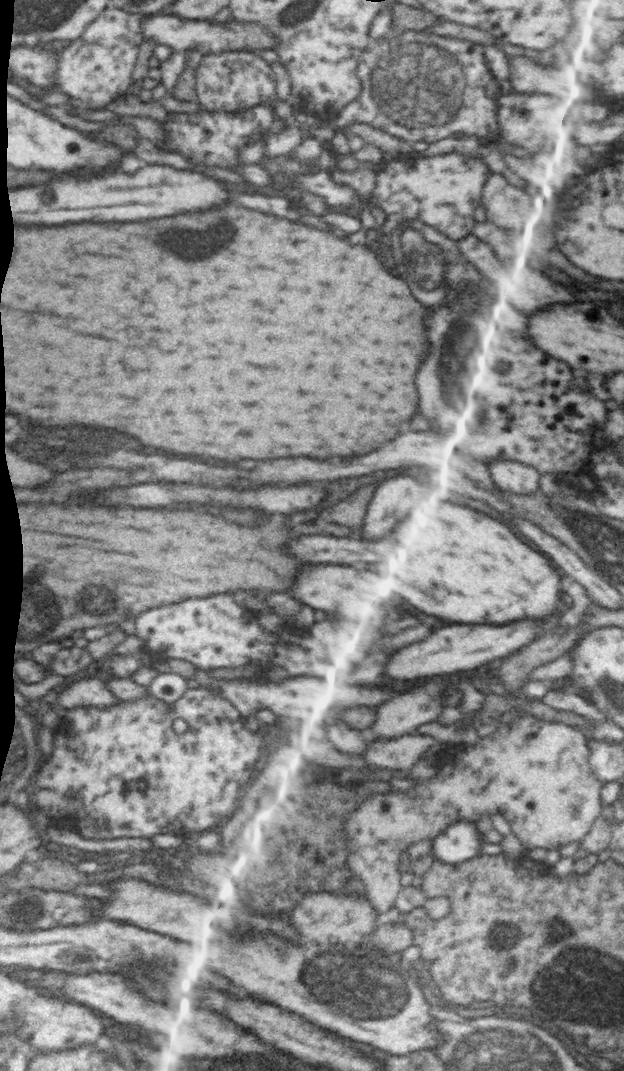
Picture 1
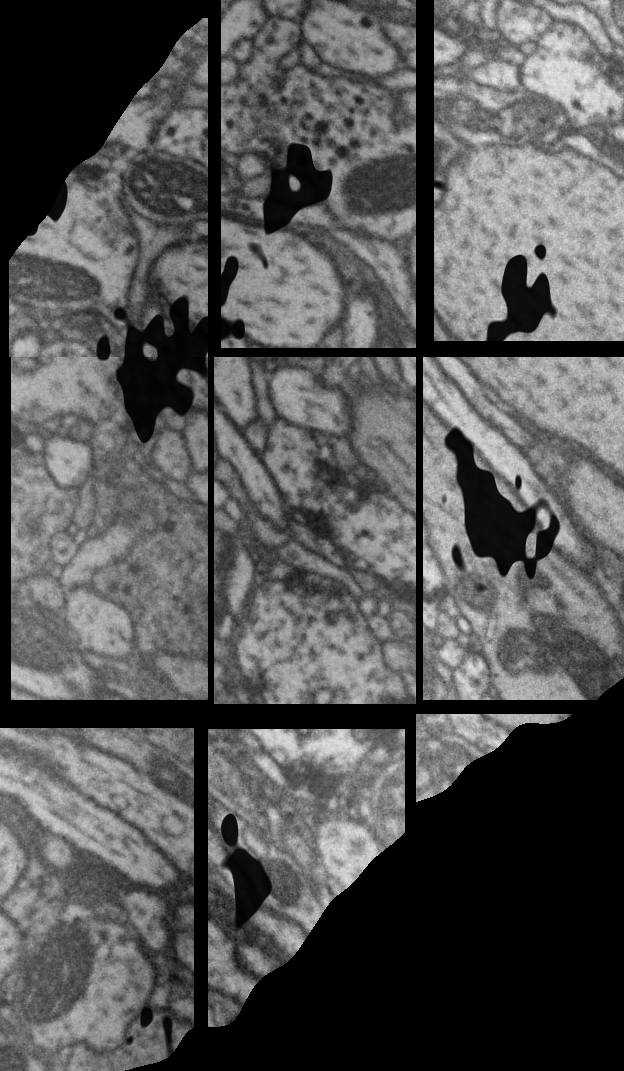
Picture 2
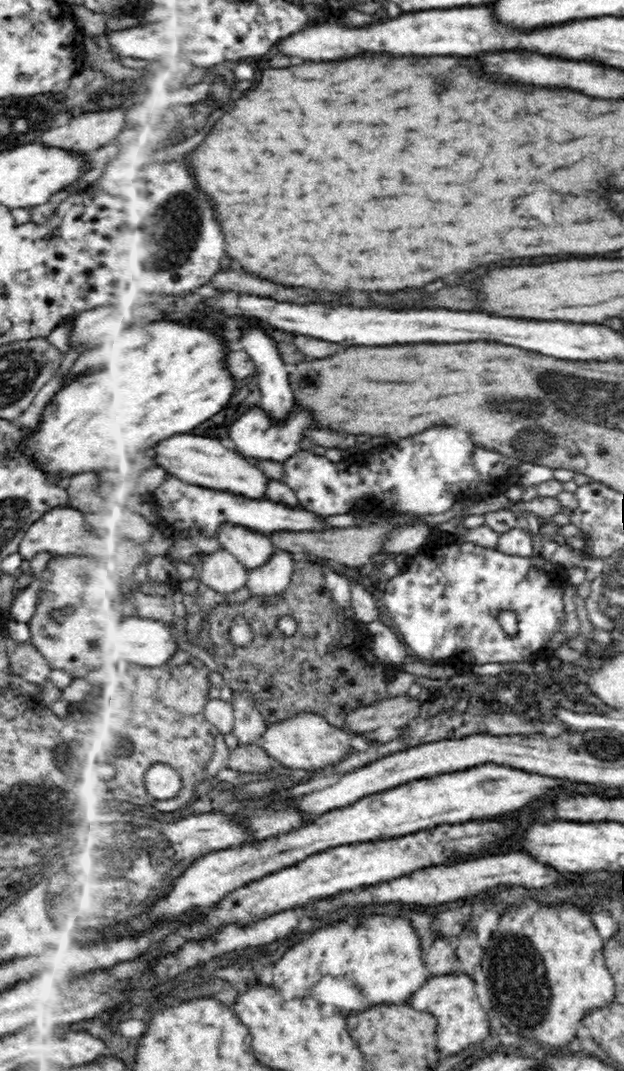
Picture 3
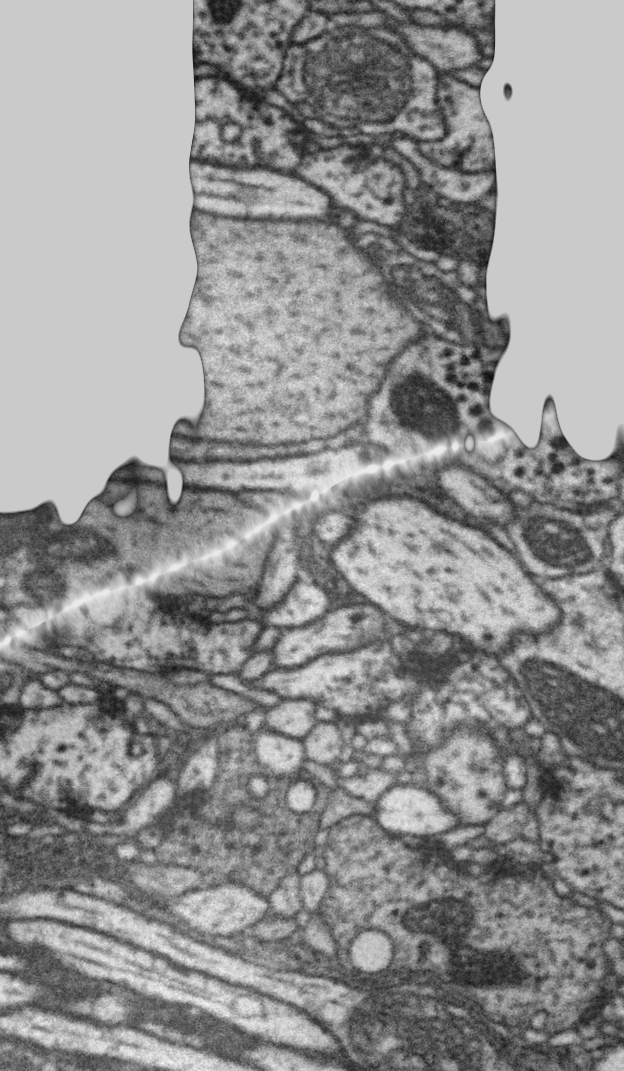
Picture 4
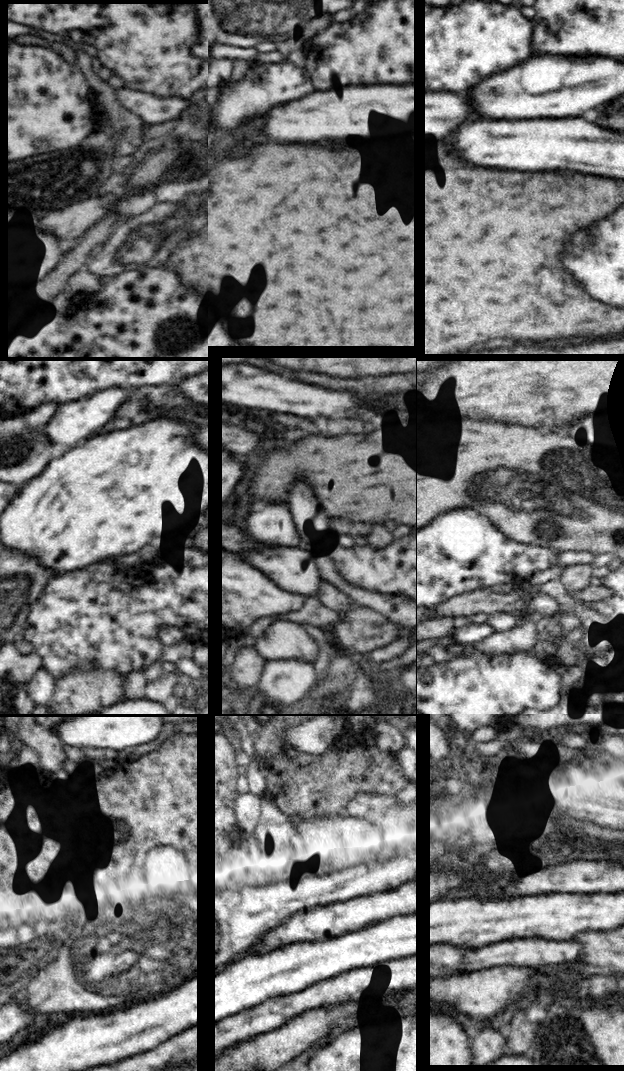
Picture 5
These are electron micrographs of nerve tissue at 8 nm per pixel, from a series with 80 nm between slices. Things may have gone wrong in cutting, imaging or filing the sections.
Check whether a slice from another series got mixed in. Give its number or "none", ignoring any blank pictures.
none

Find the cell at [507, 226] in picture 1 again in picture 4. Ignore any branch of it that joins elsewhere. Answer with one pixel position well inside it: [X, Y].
[460, 187]

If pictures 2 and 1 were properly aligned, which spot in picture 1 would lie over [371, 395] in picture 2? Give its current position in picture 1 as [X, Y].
[322, 546]

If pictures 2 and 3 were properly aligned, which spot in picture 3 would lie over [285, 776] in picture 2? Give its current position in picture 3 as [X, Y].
[531, 675]

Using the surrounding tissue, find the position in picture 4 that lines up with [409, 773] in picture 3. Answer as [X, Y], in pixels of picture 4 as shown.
[123, 930]

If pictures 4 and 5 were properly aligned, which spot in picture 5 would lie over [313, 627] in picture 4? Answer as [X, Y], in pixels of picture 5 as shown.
[268, 546]

